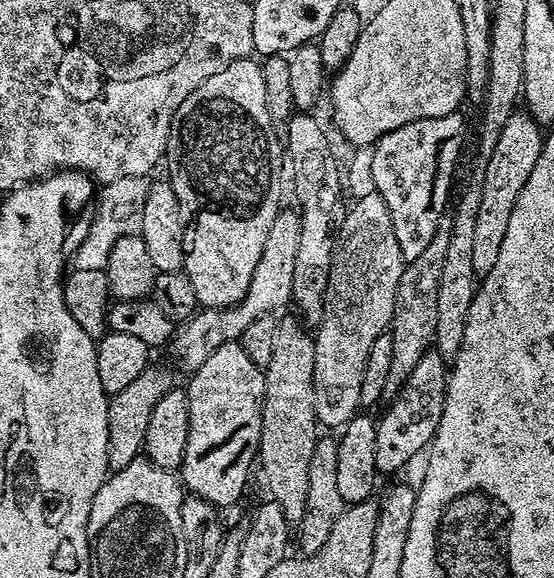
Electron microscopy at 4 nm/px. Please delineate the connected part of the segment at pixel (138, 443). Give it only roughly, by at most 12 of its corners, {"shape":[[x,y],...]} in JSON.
{"shape":[[151,363],[107,411],[110,470],[142,456],[151,411],[175,388]]}

